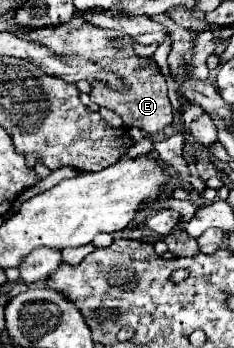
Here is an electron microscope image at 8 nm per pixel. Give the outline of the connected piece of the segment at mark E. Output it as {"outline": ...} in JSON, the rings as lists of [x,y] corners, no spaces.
{"outline":[[[72,20],[64,26],[50,26],[40,30],[28,30],[20,32],[24,40],[36,40],[38,44],[50,48],[56,56],[86,56],[88,60],[96,62],[98,68],[110,68],[110,72],[118,72],[122,80],[126,80],[126,92],[114,92],[112,88],[106,88],[104,84],[98,84],[96,80],[90,80],[90,100],[98,106],[104,106],[112,112],[116,112],[126,128],[140,128],[148,134],[160,132],[166,126],[172,124],[172,104],[168,100],[168,86],[164,76],[158,72],[156,62],[152,56],[138,56],[134,52],[134,38],[126,36],[118,30],[104,30],[94,24],[88,24],[84,20]]]}

